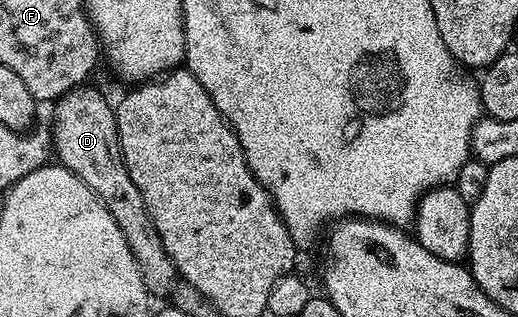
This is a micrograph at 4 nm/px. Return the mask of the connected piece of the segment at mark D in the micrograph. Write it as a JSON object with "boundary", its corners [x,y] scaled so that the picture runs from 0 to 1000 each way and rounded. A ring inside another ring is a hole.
{"boundary":[[[172,274],[141,278],[108,319],[104,341],[110,344],[102,353],[98,388],[98,454],[108,502],[137,533],[195,628],[199,650],[207,650],[214,688],[222,688],[230,726],[237,726],[237,751],[245,751],[253,801],[261,801],[261,826],[268,826],[268,864],[290,937],[332,937],[346,899],[342,842],[315,776],[315,751],[307,751],[307,726],[299,726],[299,700],[292,700],[292,675],[284,675],[276,612],[261,574],[253,574],[245,511],[237,511],[220,331],[203,319],[199,293]]]}

